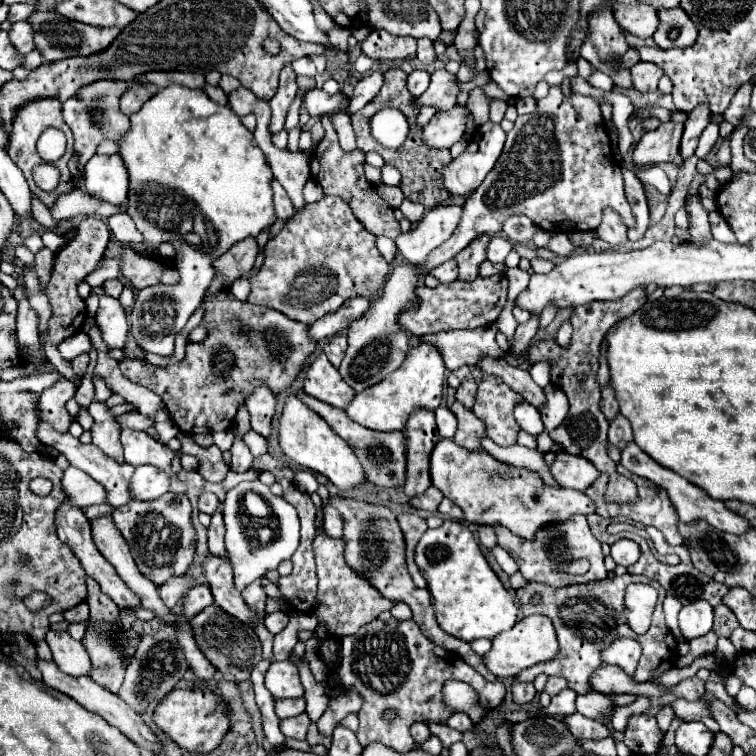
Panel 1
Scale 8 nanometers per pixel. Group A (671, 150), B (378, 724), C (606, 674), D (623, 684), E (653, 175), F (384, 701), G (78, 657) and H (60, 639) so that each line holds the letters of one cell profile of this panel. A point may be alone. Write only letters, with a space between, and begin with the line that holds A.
A
B F
C D
E
G H

